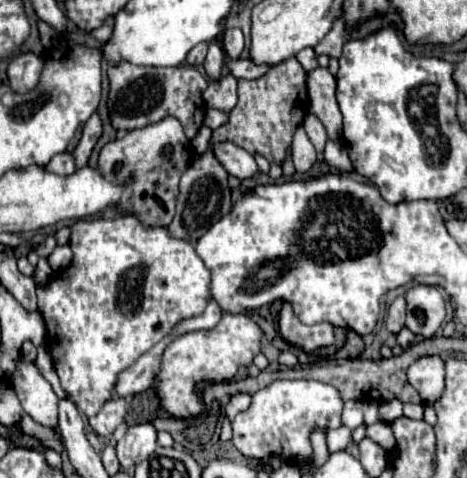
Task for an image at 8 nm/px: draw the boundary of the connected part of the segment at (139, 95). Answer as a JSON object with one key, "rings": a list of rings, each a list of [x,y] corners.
{"rings":[[[120,61],[108,67],[110,95],[108,109],[110,121],[116,129],[138,129],[148,123],[156,123],[168,115],[176,117],[188,139],[194,139],[204,121],[204,101],[202,91],[206,89],[206,79],[192,65],[178,67],[138,67],[128,61]]]}

